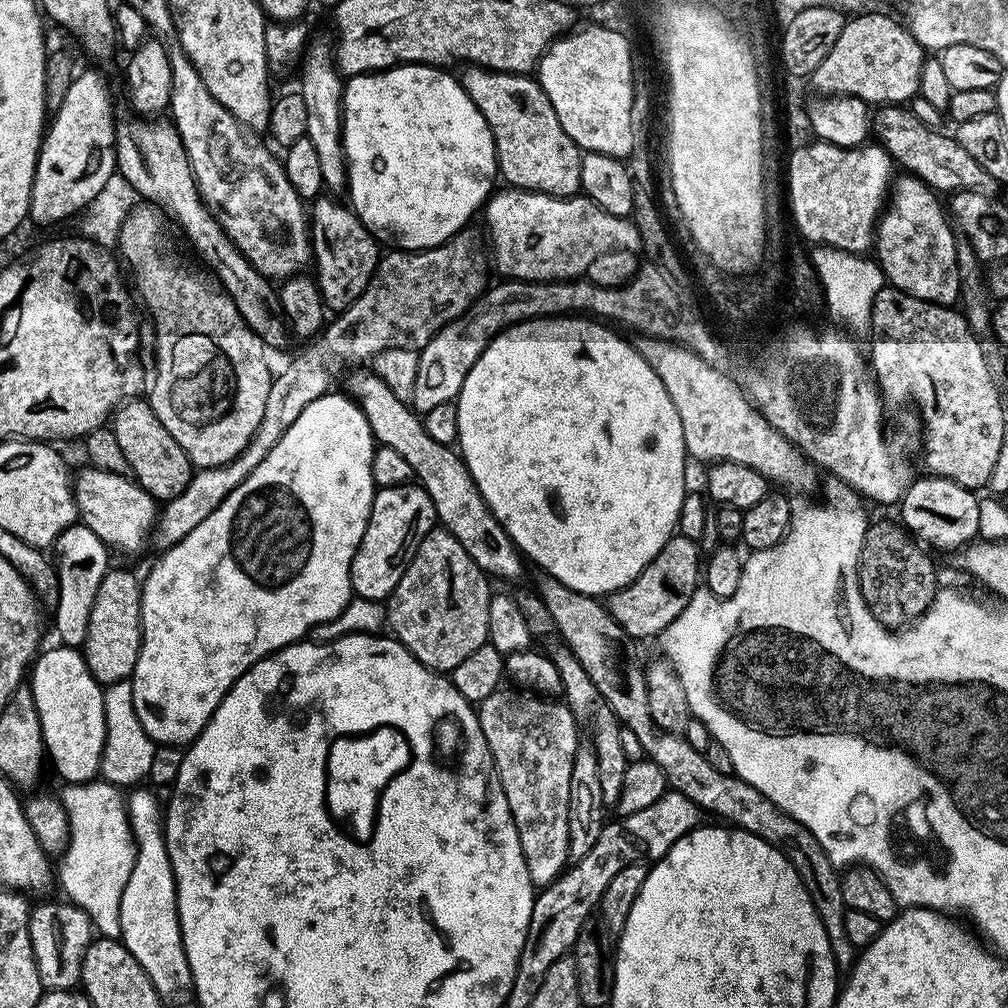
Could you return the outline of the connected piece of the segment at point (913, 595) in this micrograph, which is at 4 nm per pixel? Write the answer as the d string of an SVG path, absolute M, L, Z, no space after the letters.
M893 520L869 523L860 551L860 567L856 573L860 579L860 593L870 614L874 614L882 627L899 630L915 624L920 615L931 608L938 583L936 564L927 556L929 553Z

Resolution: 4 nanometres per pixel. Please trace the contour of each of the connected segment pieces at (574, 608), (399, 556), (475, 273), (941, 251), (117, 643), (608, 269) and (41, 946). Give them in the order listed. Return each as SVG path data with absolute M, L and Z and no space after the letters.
M540 574L534 591L542 598L542 602L546 602L546 610L550 610L550 615L554 618L559 639L568 645L574 658L582 662L582 670L590 674L590 682L594 682L600 699L608 703L610 710L614 710L621 725L634 730L638 742L642 742L645 757L655 762L662 774L666 774L669 789L686 794L686 798L690 798L690 802L694 802L701 811L710 811L726 818L727 823L770 842L788 857L795 872L802 878L823 929L826 930L837 969L842 972L851 971L856 964L858 950L846 936L845 914L848 907L842 898L836 866L830 862L822 846L818 845L818 840L796 819L777 808L756 787L750 786L735 774L719 773L710 765L703 751L690 746L683 735L661 732L656 727L654 718L650 718L644 673L646 664L643 659L640 661L641 645L630 634L626 634L626 630L622 630L618 622L614 622L607 607L597 597L570 590L570 586L547 574Z
M409 482L379 489L372 498L366 534L362 534L362 542L350 566L353 593L367 600L387 601L418 546L437 524L434 502L419 483Z
M465 230L457 236L453 236L451 240L447 240L446 243L440 244L436 248L424 248L421 252L392 250L381 255L380 265L370 278L366 290L362 290L360 297L345 312L339 313L333 319L336 321L333 324L331 321L309 343L313 343L309 348L302 349L281 372L277 371L273 375L270 394L266 394L266 410L262 410L262 422L258 422L258 430L254 430L252 441L228 464L193 471L192 481L188 483L186 490L182 490L182 494L167 501L159 509L156 527L150 537L151 543L153 545L156 543L157 549L160 550L173 548L178 542L182 542L182 538L186 538L186 534L190 534L190 530L194 530L194 526L199 526L205 518L210 518L210 514L214 514L214 510L218 510L218 506L222 506L222 502L226 502L226 498L230 494L234 494L234 490L238 490L238 486L242 486L242 482L246 482L246 478L250 478L254 466L258 466L258 462L262 462L262 458L266 458L266 454L270 454L270 450L274 450L274 446L282 438L282 434L286 434L286 430L292 425L294 418L298 418L298 414L302 414L302 410L306 410L306 406L310 406L310 402L328 395L333 387L332 379L340 371L343 373L353 366L363 365L360 364L363 360L364 363L371 361L372 357L387 348L422 349L435 338L440 329L454 320L459 320L484 295L490 284L490 279L488 280L489 257L486 255L485 249L483 252L482 249L472 245L470 233L471 231Z
M897 175L891 185L886 207L876 225L874 256L891 287L906 292L910 296L917 296L919 300L929 300L931 304L952 306L962 296L960 269L956 263L958 236L946 215L945 207L943 210L936 199L938 199L937 193L917 176Z
M109 567L108 572L102 578L102 586L98 586L98 594L94 594L94 610L90 610L90 626L86 630L86 638L82 645L84 661L94 674L94 678L102 685L109 686L118 683L120 680L127 680L131 677L138 662L140 653L140 611L142 610L142 580L138 575L127 572L124 568Z
M514 187L504 191L497 191L482 209L492 239L490 260L501 277L545 282L587 277L612 288L636 275L642 249L631 219L610 214L580 194L561 198Z
M71 902L63 903L35 905L28 923L38 974L48 990L72 990L81 983L83 955L94 939L94 927L88 914Z

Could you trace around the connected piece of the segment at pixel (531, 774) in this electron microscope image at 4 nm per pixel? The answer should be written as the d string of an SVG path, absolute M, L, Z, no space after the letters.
M501 687L490 698L480 701L478 715L482 734L490 746L492 761L496 763L496 776L500 779L518 838L522 842L522 854L526 858L526 870L537 889L545 888L560 877L569 861L568 839L570 838L570 778L574 770L574 754L578 737L576 715L568 705L556 698L539 694L525 694L511 687Z

